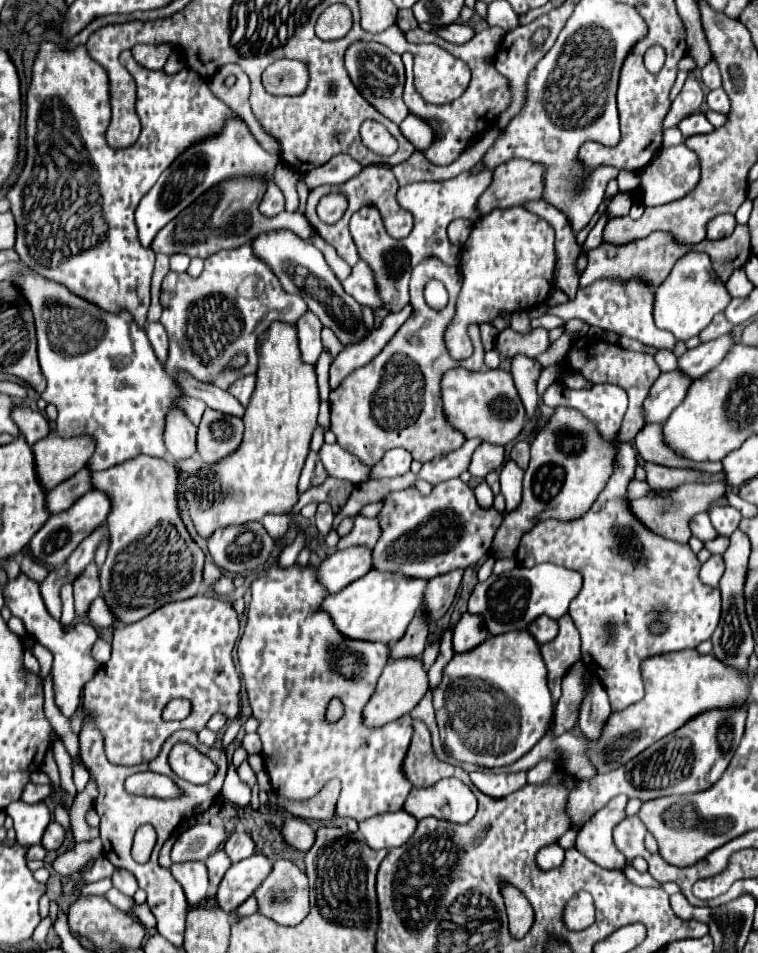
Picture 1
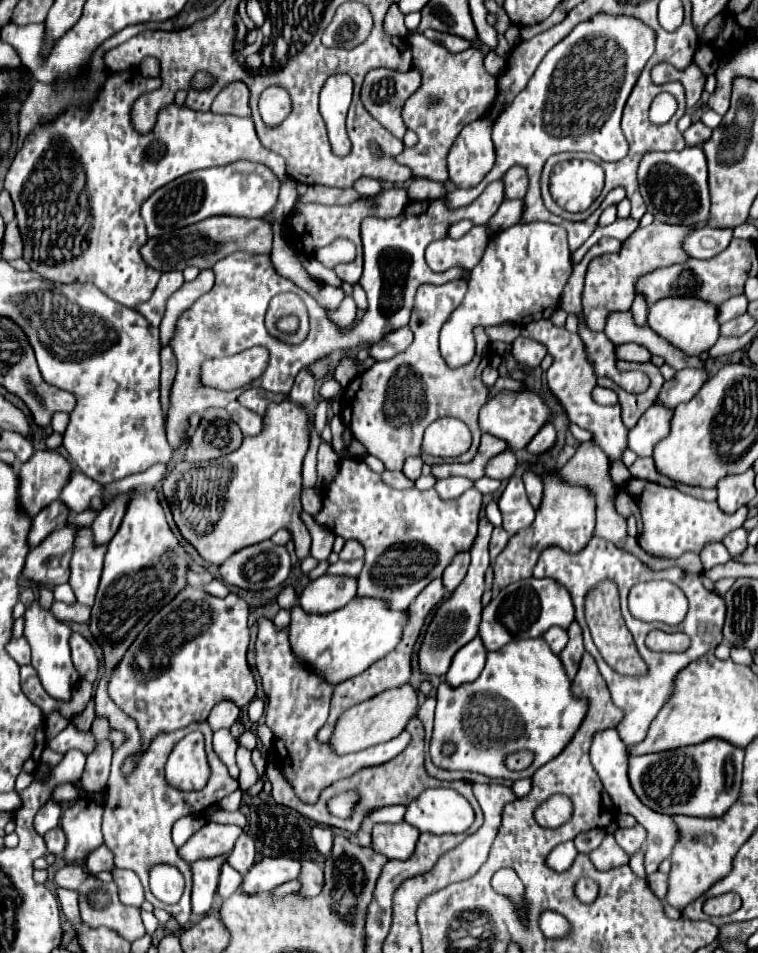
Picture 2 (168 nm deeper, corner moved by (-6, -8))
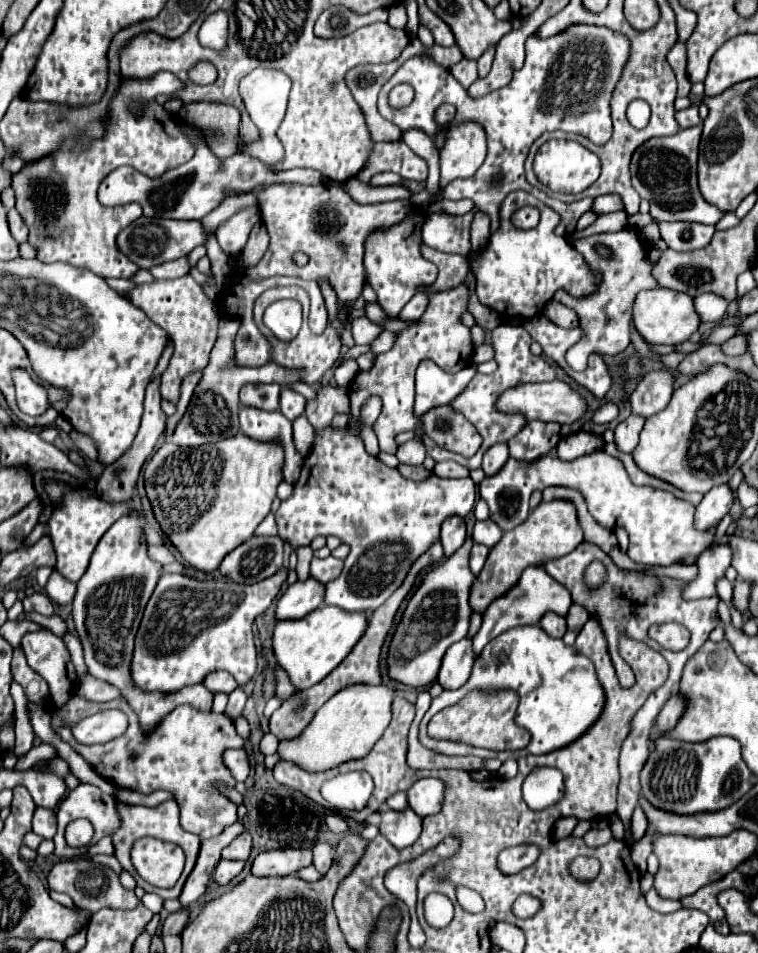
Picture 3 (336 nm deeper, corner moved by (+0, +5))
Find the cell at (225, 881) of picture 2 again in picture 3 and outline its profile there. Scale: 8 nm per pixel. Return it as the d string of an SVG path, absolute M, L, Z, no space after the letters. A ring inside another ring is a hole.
M221 859L219 865L213 871L213 879L219 885L227 885L233 877L237 877L245 867L245 861L229 861L229 859Z

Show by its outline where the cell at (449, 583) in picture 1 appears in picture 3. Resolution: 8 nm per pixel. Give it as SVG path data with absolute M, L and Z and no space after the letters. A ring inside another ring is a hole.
M447 517L441 523L441 543L445 549L445 557L451 557L455 549L465 543L465 519L463 517Z

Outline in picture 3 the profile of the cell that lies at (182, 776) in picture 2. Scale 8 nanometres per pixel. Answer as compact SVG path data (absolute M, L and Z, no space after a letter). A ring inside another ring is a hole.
M75 695L59 713L61 715L53 715L53 729L65 743L69 743L91 765L91 769L97 775L101 775L107 781L113 781L119 787L133 789L143 795L149 795L157 789L169 791L173 799L179 803L181 827L185 831L195 833L201 839L211 839L219 835L227 825L237 821L237 805L231 799L227 799L217 789L217 785L224 783L230 788L235 786L236 780L223 764L223 751L231 747L243 747L245 741L237 735L233 721L225 713L199 711L193 709L191 705L177 705L177 709L173 709L173 713L169 713L169 717L165 717L165 721L161 721L161 725L157 725L157 729L153 729L149 737L141 733L137 713L123 697L107 703L93 703ZM113 707L119 707L127 713L129 729L125 735L103 745L77 743L71 729L67 729L67 723L59 721L59 719L65 721L69 719L71 723L77 723L87 715L113 709Z

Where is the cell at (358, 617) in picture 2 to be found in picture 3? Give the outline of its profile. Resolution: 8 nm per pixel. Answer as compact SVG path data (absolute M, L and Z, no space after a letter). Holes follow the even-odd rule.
M323 605L299 621L281 621L273 633L273 653L277 665L287 673L295 689L307 689L323 681L353 649L367 629L367 613L349 613Z

